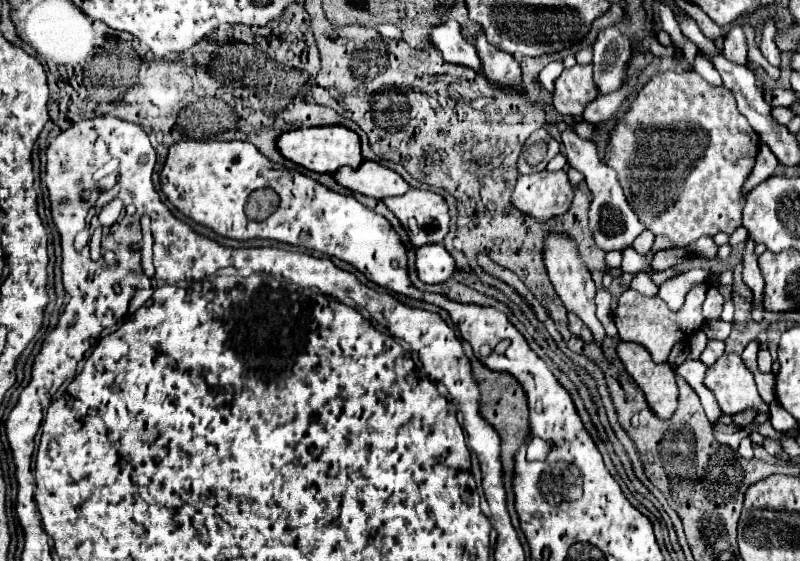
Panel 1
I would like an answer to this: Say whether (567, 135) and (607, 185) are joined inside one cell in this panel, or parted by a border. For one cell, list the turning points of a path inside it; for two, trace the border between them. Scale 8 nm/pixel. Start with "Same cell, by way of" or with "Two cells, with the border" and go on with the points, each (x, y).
Same cell, by way of (585, 156)

